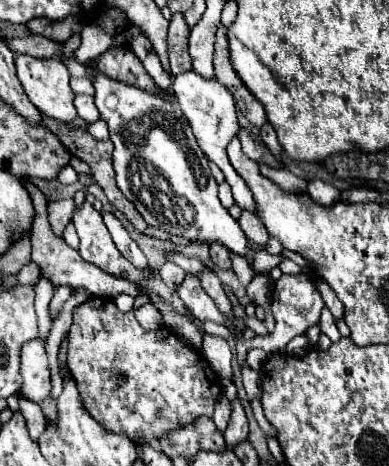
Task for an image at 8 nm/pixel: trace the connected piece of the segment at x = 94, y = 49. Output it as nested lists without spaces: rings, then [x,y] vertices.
[[[85,25],[81,29],[81,47],[75,51],[75,59],[85,63],[97,59],[111,47],[111,35],[107,34],[99,25]]]

